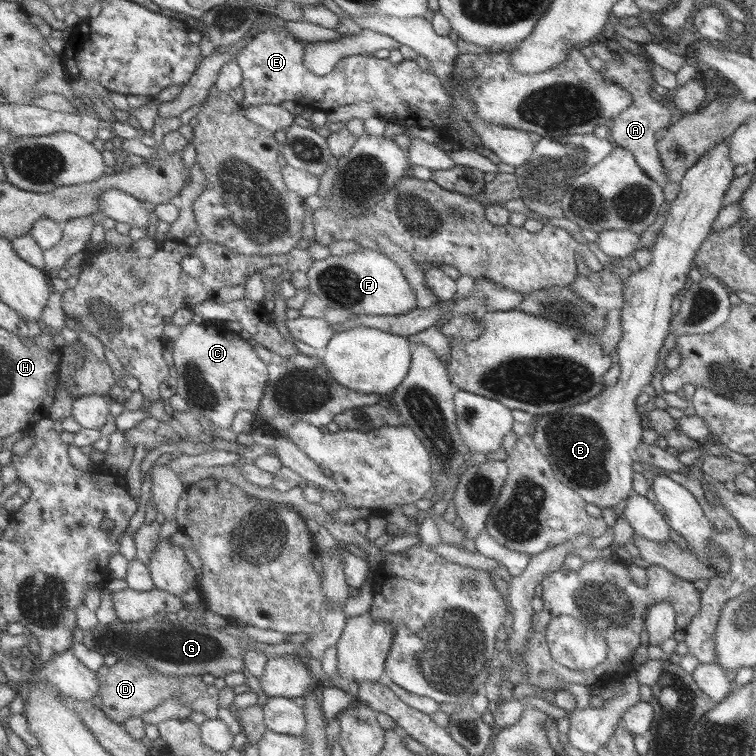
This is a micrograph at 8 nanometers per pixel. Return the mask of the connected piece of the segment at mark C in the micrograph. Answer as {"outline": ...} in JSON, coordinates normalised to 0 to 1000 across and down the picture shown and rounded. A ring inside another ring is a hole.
{"outline":[[[251,427],[241,437],[241,442],[231,450],[229,475],[238,496],[234,501],[234,521],[247,532],[251,545],[262,552],[278,554],[291,566],[304,567],[315,545],[325,542],[339,548],[347,537],[352,516],[356,515],[358,493],[354,492],[354,481],[341,471],[337,452],[321,440],[308,439],[291,427],[284,431]]]}

